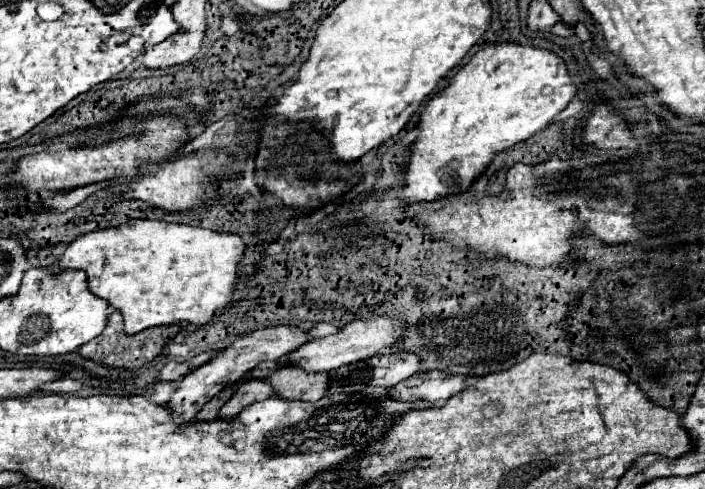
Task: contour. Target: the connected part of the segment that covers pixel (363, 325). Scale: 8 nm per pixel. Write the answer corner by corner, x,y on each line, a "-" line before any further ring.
384,315
370,319
370,321
356,319
334,335
328,335
324,339
310,339
308,343
300,345
296,351
292,351
290,355
284,357
284,365
296,365
296,367
304,369
306,373
328,373
328,371
334,371
336,367
342,367
342,365
348,365
354,361
362,361
384,349
392,349
400,341
402,333
404,333
404,327
400,325
398,319
390,319

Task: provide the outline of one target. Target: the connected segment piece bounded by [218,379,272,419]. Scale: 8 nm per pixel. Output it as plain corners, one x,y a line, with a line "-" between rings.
250,379
238,387
238,391
218,411
218,419
234,419
244,407
264,401
272,395
272,385
266,379

